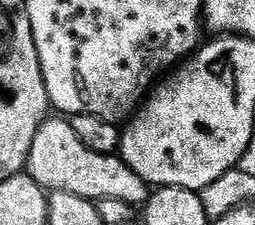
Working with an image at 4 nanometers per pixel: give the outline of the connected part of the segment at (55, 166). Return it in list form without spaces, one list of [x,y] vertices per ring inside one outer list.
[[[48,118],[37,130],[33,146],[29,150],[26,175],[32,176],[35,183],[51,192],[68,192],[81,198],[98,202],[117,198],[136,206],[146,205],[149,199],[149,185],[132,170],[118,155],[97,154],[89,146],[81,143],[81,138],[73,134],[73,126],[67,118]]]

